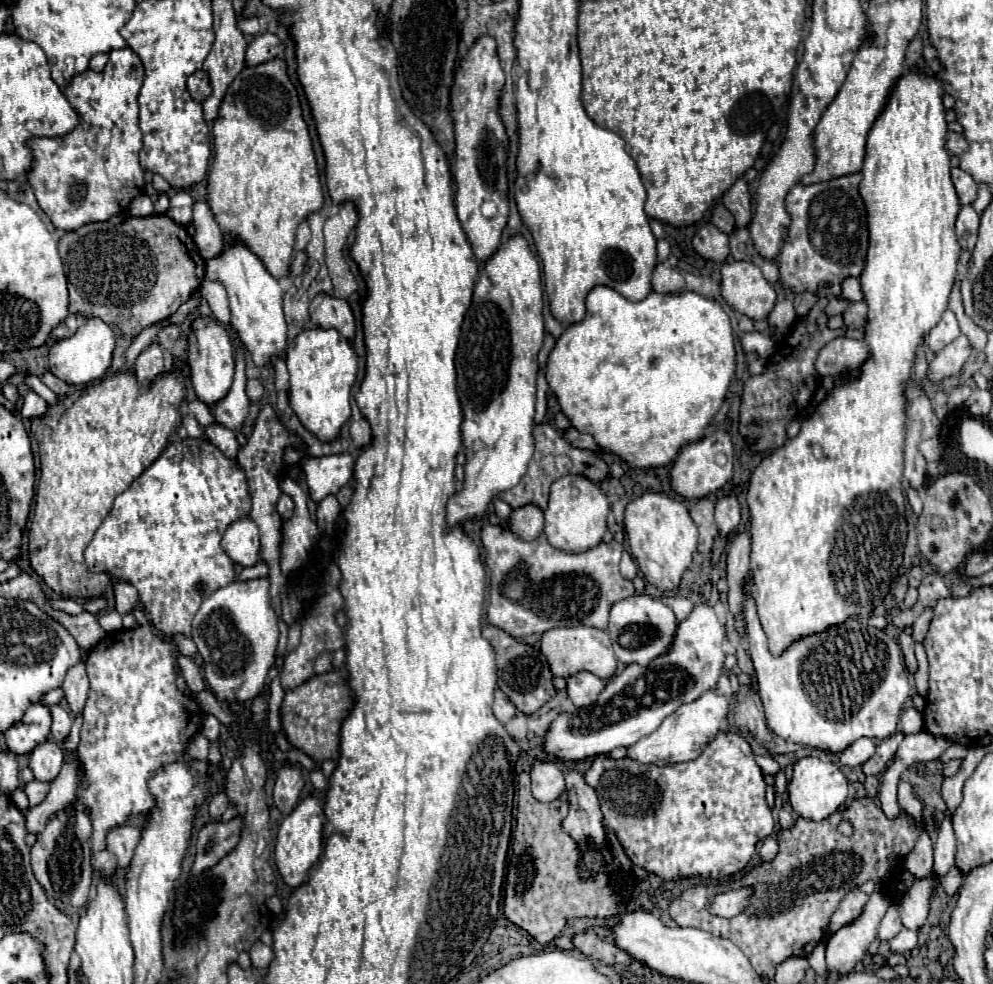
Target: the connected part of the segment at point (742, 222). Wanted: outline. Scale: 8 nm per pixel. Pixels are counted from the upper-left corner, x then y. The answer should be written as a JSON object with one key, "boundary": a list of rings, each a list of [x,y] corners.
{"boundary":[[[737,180],[723,196],[725,208],[735,216],[737,226],[749,226],[751,222],[751,196],[745,180]]]}

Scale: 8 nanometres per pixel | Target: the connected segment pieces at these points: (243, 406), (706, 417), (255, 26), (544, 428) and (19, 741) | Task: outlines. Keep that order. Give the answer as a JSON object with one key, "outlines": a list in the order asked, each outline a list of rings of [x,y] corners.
{"outlines":[[[[245,348],[237,350],[237,358],[235,358],[235,380],[233,386],[229,390],[229,394],[219,400],[211,412],[217,418],[219,424],[223,424],[229,430],[241,430],[245,424],[245,418],[249,414],[249,398],[245,392],[245,358],[243,358]]],[[[595,286],[587,294],[585,304],[587,304],[585,320],[579,322],[579,324],[567,326],[565,332],[561,334],[561,338],[557,340],[551,356],[549,356],[547,372],[545,372],[549,388],[555,392],[557,402],[563,410],[563,414],[569,418],[571,426],[581,430],[581,432],[591,434],[595,438],[597,446],[601,446],[603,452],[609,452],[609,454],[625,460],[629,466],[635,466],[635,468],[667,466],[669,462],[673,462],[677,458],[679,450],[685,444],[703,438],[705,428],[709,426],[709,422],[713,420],[713,416],[717,414],[717,410],[721,408],[721,404],[725,400],[727,388],[729,388],[729,384],[733,380],[733,374],[735,374],[735,338],[733,338],[733,328],[731,328],[729,316],[725,314],[725,310],[721,308],[719,302],[715,302],[711,298],[705,298],[697,292],[679,292],[679,294],[651,292],[651,294],[647,294],[647,298],[643,298],[639,302],[631,302],[609,286]]],[[[239,16],[239,30],[247,36],[255,36],[255,34],[259,34],[259,22],[253,22],[249,18]]],[[[535,424],[533,426],[533,436],[535,436],[535,454],[531,458],[527,474],[521,478],[521,482],[515,488],[505,490],[505,492],[499,494],[499,498],[505,500],[507,504],[511,504],[511,508],[517,508],[517,506],[533,502],[533,504],[537,504],[537,506],[541,506],[545,510],[549,486],[557,478],[565,476],[565,474],[583,474],[585,478],[593,480],[595,484],[599,484],[603,478],[607,478],[607,468],[605,468],[605,464],[599,464],[603,460],[595,452],[591,452],[591,450],[579,450],[579,448],[569,446],[561,438],[561,432],[555,430],[551,424]]],[[[33,704],[25,716],[21,718],[23,724],[13,724],[5,732],[5,742],[9,752],[13,754],[29,754],[33,752],[41,742],[49,738],[51,728],[51,714],[47,706]]]]}

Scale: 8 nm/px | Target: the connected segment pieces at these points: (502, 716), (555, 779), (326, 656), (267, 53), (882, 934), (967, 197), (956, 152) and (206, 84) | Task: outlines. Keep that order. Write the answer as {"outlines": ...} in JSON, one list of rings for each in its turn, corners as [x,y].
{"outlines":[[[[495,690],[495,702],[493,702],[493,714],[499,722],[507,722],[517,714],[517,708],[509,702],[509,698],[505,698],[505,694],[501,694],[501,690]]],[[[535,760],[531,768],[531,792],[539,802],[557,800],[565,790],[563,772],[551,760]]],[[[323,652],[317,660],[315,660],[315,672],[317,674],[323,674],[323,672],[329,672],[333,668],[333,662],[331,662],[331,652]]],[[[261,34],[257,36],[249,48],[247,48],[247,66],[257,66],[263,64],[271,58],[281,58],[285,52],[285,46],[281,44],[281,40],[275,34]]],[[[889,906],[887,914],[883,916],[881,924],[879,924],[879,930],[877,930],[877,938],[881,942],[889,942],[899,930],[903,928],[901,924],[901,918],[899,918],[899,912],[897,912],[897,906]]],[[[951,168],[951,178],[953,178],[953,184],[955,184],[957,196],[959,196],[959,204],[961,206],[971,204],[977,198],[975,180],[969,174],[965,174],[961,168]]],[[[947,132],[947,142],[945,142],[945,148],[949,154],[953,156],[961,156],[965,150],[967,150],[967,140],[957,134],[957,132]]],[[[197,70],[195,74],[191,74],[187,78],[187,92],[197,102],[203,102],[205,98],[211,96],[211,82],[209,82],[209,76],[205,70]]]]}

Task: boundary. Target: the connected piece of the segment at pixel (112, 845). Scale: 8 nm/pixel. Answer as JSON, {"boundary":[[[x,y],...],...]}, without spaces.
{"boundary":[[[117,826],[117,828],[109,830],[109,834],[105,838],[105,844],[107,844],[107,850],[117,856],[119,868],[129,866],[133,850],[139,842],[139,834],[141,834],[141,830],[133,828],[133,826]]]}

